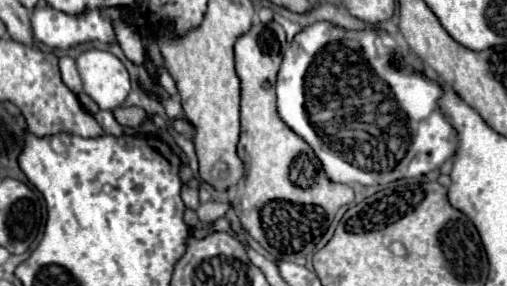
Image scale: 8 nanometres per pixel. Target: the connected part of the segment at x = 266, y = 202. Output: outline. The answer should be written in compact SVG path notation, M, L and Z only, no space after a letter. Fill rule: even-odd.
M256 22L256 24L252 24L252 28L250 28L246 34L242 34L242 36L236 40L236 46L234 46L234 52L236 52L236 72L238 72L240 80L242 80L242 104L240 104L240 108L242 108L242 112L240 112L242 132L240 132L240 142L238 142L238 156L240 156L240 160L244 162L244 178L242 178L242 182L236 186L238 190L236 190L234 198L232 198L232 208L234 208L236 216L240 218L242 226L250 232L250 236L252 236L272 258L296 260L298 256L306 254L306 258L308 258L308 268L310 268L312 256L314 256L314 254L326 244L326 240L328 240L328 228L330 228L330 224L332 224L332 220L334 220L338 208L344 206L344 204L350 204L350 202L354 200L354 190L352 190L348 184L336 184L336 182L332 182L332 180L324 174L324 168L320 166L320 160L316 158L316 154L314 154L314 150L308 146L308 142L304 142L304 140L302 140L290 126L286 126L284 120L276 114L276 74L278 74L280 62L282 62L282 52L280 52L280 50L282 50L282 40L284 40L280 34L284 36L284 28L282 28L278 22L268 22L268 24ZM302 162L306 162L306 166L304 166L304 184L302 184L302 180L296 184L294 180L290 180L290 170L292 170L294 164L302 164Z

